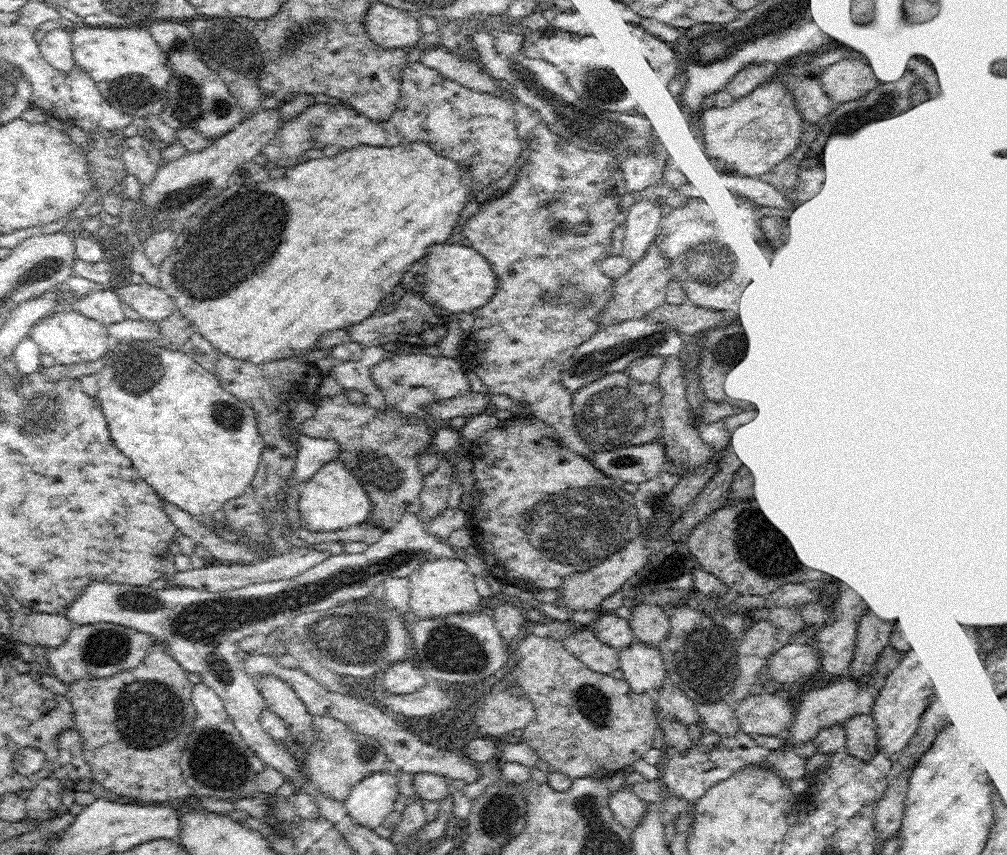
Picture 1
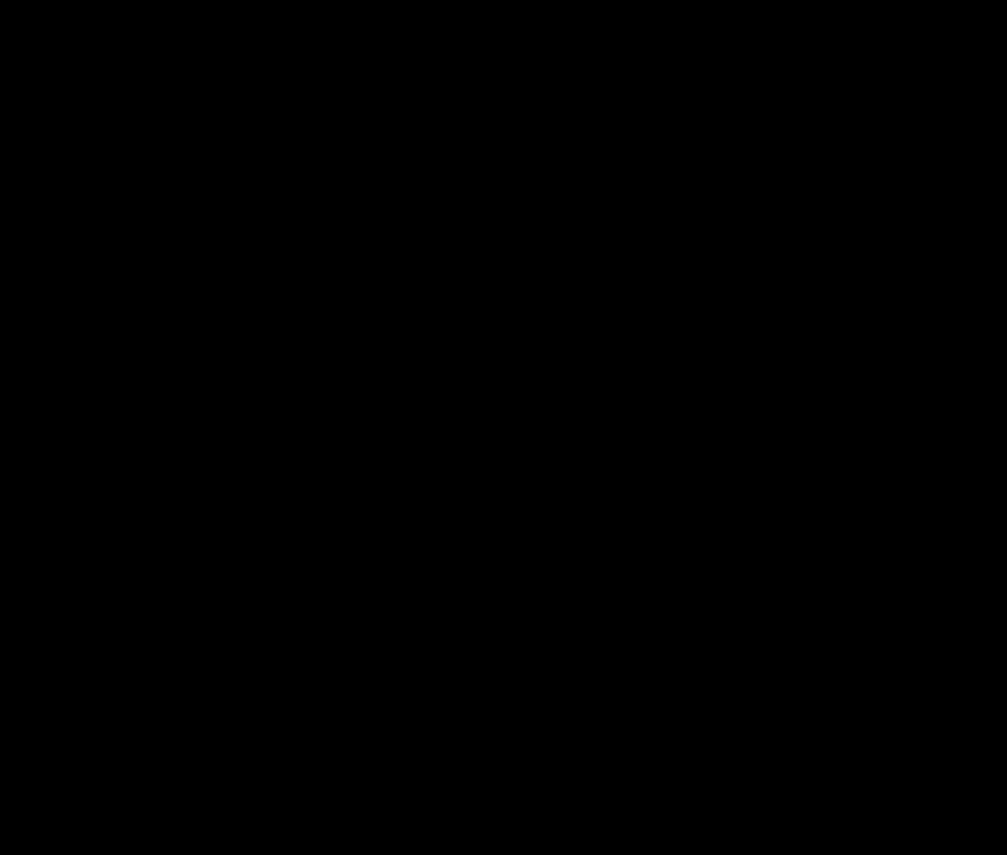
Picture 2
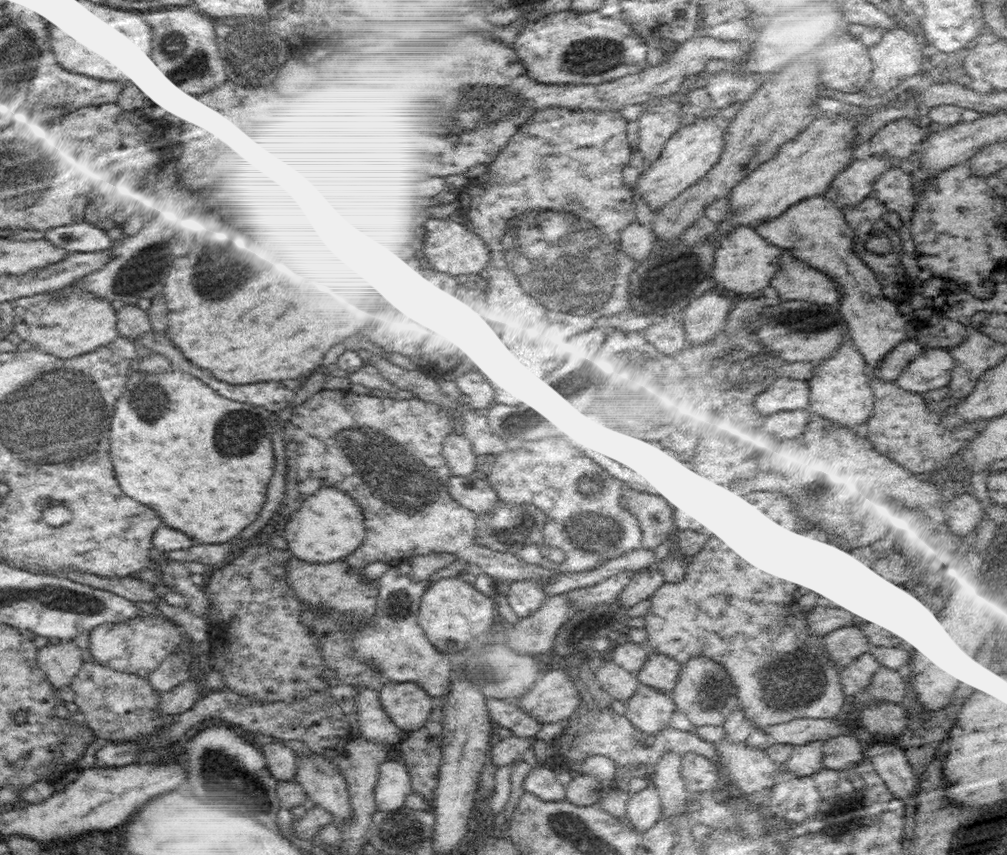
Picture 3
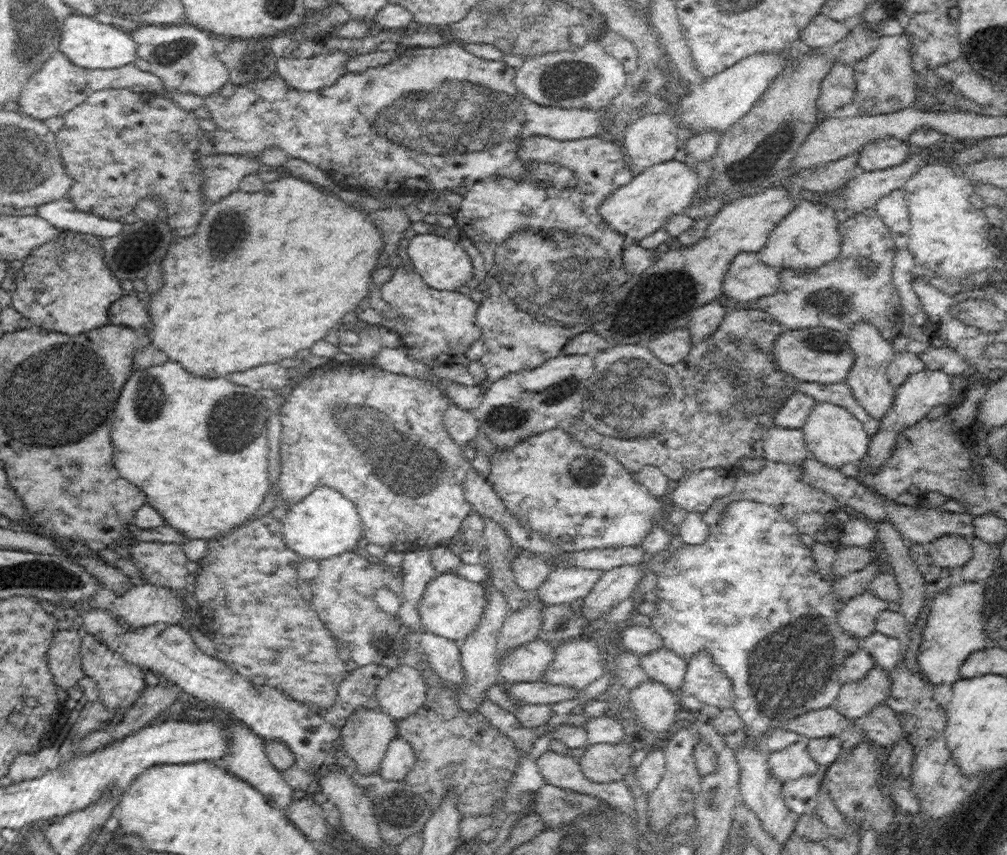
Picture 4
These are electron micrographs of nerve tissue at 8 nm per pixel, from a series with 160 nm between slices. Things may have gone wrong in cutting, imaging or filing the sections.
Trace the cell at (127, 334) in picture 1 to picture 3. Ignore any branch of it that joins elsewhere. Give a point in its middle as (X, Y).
(42, 421)

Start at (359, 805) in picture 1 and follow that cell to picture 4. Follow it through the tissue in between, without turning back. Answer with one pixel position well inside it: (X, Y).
(400, 758)

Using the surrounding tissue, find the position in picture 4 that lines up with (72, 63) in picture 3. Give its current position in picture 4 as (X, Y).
(88, 55)

